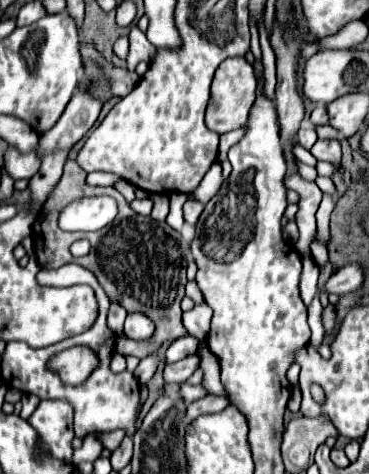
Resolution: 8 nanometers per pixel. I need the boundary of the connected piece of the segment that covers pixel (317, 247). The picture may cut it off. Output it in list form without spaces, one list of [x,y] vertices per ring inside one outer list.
[[[317,235],[313,237],[313,243],[311,243],[311,255],[315,257],[315,263],[317,263],[319,267],[323,267],[323,263],[329,259],[329,257],[327,257],[327,245],[321,243],[321,241],[317,239]]]

